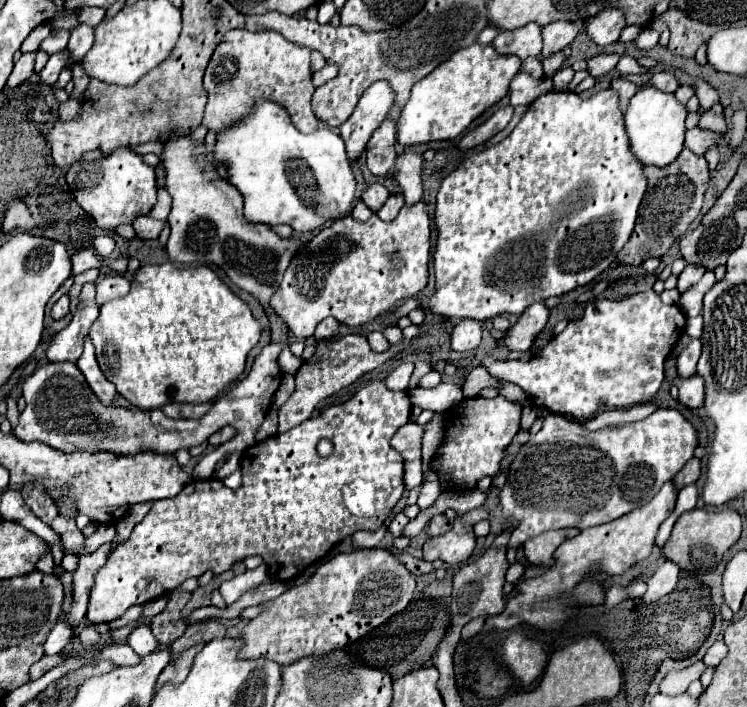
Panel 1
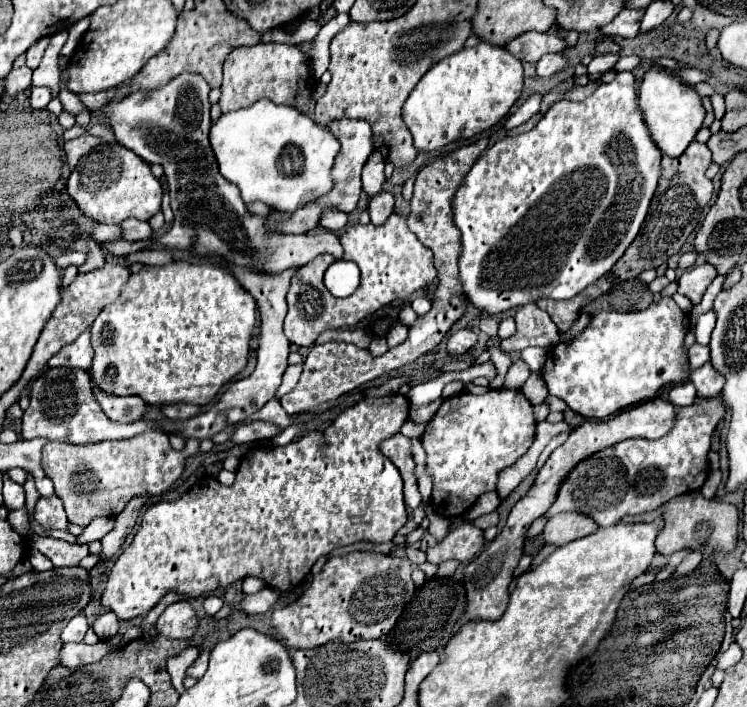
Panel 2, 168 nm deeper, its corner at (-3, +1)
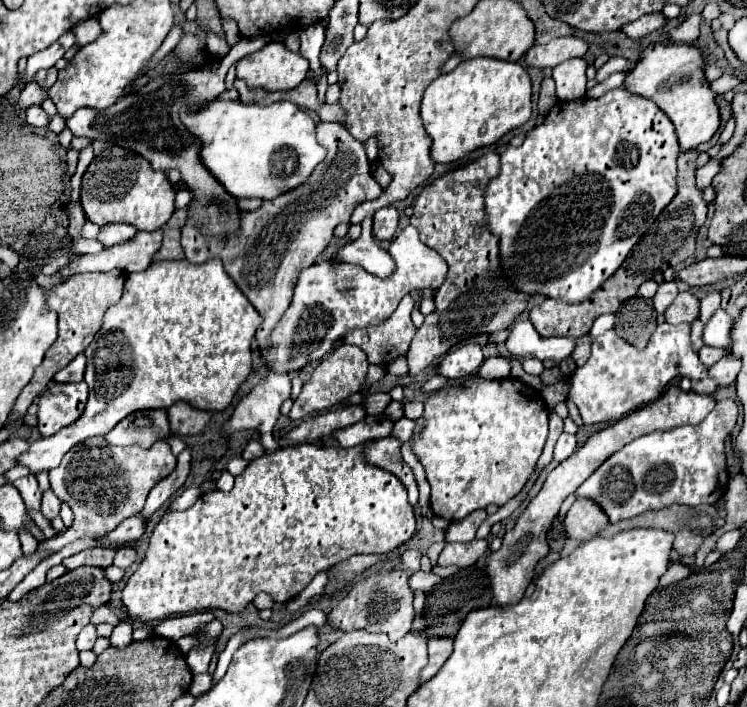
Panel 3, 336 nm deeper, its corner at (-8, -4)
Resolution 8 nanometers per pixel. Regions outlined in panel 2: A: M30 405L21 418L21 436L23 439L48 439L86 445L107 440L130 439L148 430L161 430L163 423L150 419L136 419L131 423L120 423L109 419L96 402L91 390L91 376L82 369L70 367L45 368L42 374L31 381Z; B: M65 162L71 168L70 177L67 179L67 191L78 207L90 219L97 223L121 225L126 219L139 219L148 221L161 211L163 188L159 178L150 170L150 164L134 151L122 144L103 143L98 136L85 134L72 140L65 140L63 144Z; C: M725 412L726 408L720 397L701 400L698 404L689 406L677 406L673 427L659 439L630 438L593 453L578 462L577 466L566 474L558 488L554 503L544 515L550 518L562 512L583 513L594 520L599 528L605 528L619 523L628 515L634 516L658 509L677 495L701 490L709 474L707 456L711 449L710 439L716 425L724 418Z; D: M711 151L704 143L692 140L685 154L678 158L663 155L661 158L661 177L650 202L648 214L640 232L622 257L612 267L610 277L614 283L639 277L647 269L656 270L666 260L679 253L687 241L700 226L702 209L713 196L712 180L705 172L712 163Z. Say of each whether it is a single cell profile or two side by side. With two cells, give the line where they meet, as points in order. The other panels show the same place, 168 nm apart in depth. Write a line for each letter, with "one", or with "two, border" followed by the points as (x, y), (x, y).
A: one
B: two, border (102, 143), (83, 155), (71, 168)
C: one
D: one

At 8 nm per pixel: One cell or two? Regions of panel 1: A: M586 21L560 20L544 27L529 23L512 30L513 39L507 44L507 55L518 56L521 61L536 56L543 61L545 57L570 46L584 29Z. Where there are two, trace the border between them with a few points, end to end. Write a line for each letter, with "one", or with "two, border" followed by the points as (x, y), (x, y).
A: two, border (542, 27), (542, 50), (538, 57)

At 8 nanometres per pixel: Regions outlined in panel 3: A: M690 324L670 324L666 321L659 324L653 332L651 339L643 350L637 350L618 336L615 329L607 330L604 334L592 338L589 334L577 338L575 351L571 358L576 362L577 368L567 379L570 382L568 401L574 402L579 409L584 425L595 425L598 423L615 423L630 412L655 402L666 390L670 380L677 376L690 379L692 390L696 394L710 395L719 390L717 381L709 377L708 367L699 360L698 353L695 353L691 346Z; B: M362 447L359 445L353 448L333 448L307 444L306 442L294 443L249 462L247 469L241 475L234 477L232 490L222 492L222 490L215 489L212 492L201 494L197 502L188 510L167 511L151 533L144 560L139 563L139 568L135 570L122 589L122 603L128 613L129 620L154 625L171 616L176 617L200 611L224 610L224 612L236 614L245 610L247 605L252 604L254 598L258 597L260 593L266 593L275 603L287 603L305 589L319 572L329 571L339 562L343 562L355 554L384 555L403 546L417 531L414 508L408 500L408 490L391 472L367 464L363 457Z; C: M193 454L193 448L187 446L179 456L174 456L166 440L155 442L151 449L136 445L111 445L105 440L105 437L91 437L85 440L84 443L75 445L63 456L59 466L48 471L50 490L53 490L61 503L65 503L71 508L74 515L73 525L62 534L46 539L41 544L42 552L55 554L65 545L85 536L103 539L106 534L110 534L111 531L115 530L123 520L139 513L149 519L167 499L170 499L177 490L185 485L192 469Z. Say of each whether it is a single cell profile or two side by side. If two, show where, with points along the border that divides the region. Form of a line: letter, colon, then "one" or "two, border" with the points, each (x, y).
A: two, border (593, 339), (589, 357), (582, 365), (577, 367)
B: one
C: two, border (177, 457), (174, 468), (149, 491), (140, 512)

